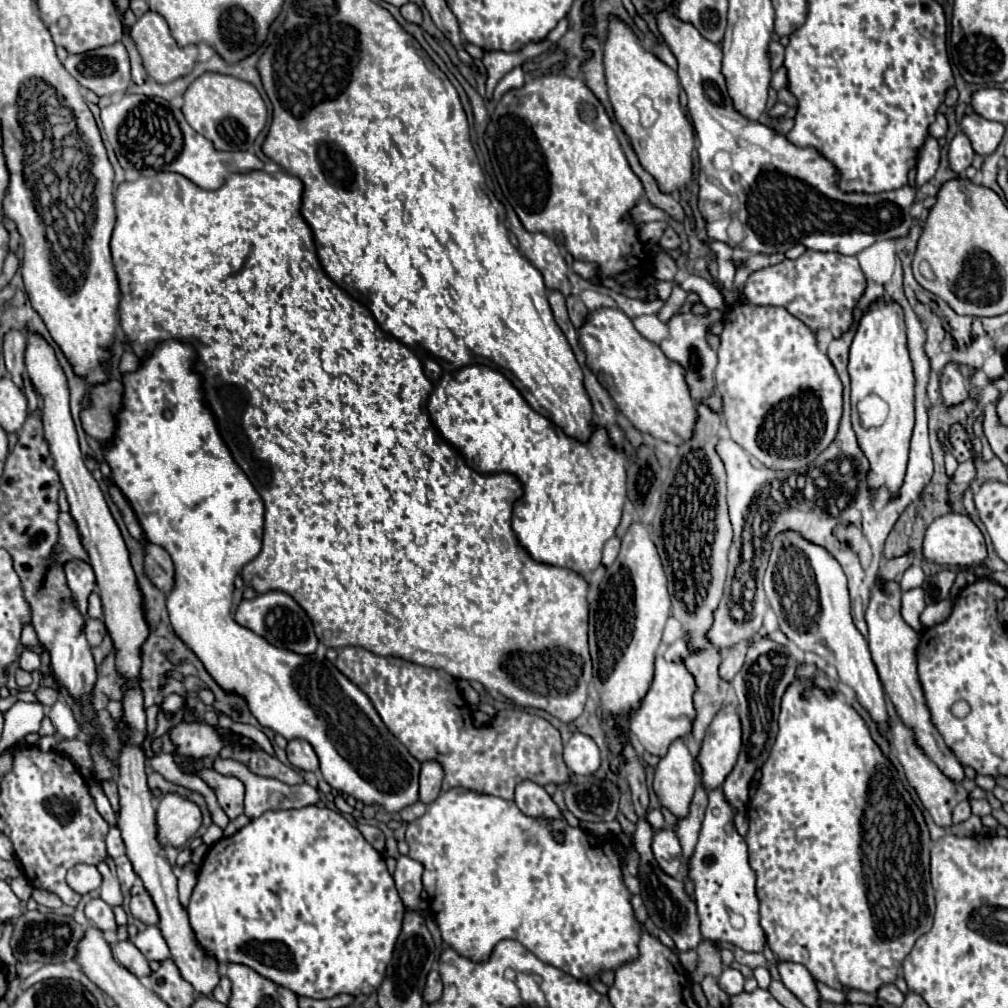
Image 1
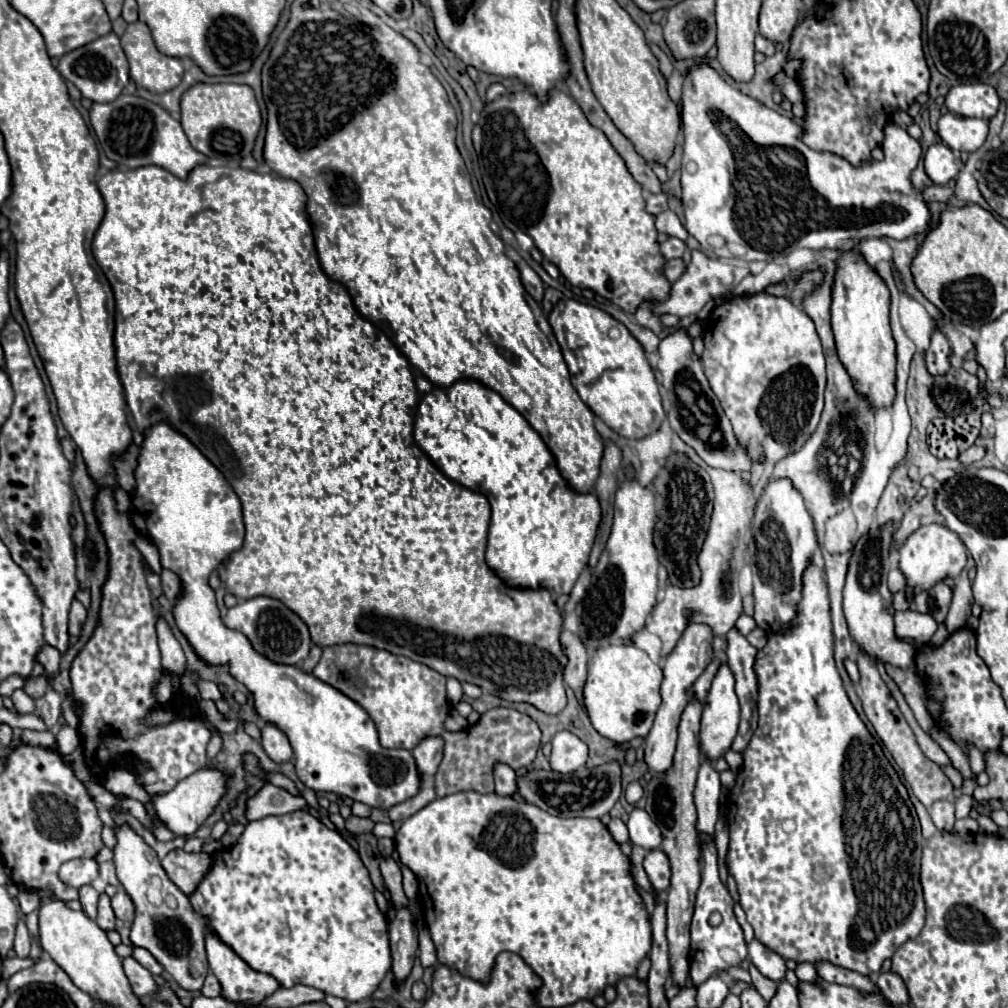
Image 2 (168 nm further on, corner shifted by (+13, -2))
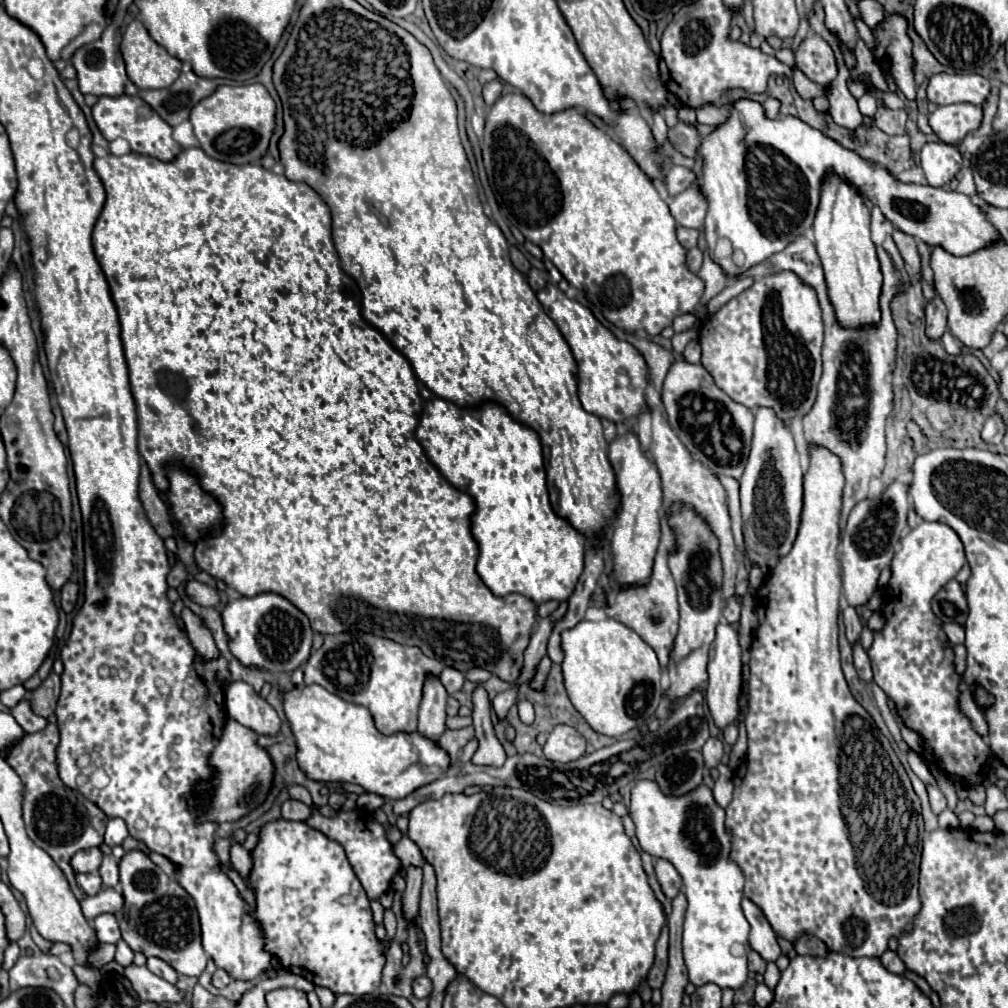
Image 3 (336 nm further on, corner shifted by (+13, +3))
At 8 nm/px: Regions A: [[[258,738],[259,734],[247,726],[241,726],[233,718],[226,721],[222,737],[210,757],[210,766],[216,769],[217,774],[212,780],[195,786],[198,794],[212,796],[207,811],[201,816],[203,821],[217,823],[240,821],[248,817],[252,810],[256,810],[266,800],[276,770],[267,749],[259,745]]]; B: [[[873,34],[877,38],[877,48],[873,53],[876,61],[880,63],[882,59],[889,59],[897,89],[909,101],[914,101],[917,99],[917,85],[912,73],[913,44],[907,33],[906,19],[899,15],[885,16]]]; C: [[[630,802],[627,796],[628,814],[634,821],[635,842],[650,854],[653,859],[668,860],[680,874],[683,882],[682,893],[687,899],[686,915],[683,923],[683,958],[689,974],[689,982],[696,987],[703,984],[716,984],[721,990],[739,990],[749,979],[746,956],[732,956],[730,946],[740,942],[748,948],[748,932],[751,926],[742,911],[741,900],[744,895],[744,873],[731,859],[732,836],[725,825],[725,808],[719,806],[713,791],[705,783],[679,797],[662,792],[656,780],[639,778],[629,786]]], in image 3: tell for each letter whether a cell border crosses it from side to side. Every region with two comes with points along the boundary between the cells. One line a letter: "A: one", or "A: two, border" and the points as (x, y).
A: one
B: one
C: one

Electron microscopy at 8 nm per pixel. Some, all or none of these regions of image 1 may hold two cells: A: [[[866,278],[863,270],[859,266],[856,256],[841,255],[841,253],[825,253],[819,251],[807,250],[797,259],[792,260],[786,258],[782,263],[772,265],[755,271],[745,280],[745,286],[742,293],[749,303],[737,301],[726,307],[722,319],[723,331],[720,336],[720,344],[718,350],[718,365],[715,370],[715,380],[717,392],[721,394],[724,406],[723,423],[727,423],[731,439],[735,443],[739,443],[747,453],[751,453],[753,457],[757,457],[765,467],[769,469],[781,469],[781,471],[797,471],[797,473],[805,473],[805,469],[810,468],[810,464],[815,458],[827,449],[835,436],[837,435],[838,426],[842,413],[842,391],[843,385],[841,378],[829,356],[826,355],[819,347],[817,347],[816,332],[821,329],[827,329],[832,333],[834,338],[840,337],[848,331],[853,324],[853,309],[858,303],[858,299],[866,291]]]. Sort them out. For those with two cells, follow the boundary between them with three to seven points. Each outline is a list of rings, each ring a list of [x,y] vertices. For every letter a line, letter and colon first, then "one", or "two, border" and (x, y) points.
A: two, border (749, 303), (783, 306), (815, 332)

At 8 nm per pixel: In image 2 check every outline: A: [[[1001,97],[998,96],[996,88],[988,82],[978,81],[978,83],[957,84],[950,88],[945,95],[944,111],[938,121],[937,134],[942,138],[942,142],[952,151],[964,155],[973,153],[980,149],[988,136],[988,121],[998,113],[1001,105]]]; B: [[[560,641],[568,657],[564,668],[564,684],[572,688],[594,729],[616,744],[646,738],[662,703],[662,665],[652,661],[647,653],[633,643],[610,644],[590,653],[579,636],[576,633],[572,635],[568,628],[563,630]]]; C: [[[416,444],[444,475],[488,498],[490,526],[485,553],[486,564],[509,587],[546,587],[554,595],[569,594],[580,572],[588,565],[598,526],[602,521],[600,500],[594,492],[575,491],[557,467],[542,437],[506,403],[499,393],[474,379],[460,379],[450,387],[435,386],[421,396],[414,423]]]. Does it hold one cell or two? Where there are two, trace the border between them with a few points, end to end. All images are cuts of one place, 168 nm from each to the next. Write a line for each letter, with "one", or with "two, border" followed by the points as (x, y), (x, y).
A: two, border (945, 110), (961, 116), (984, 118), (987, 121)
B: two, border (590, 653), (587, 676), (583, 687), (583, 702), (587, 712)
C: one

